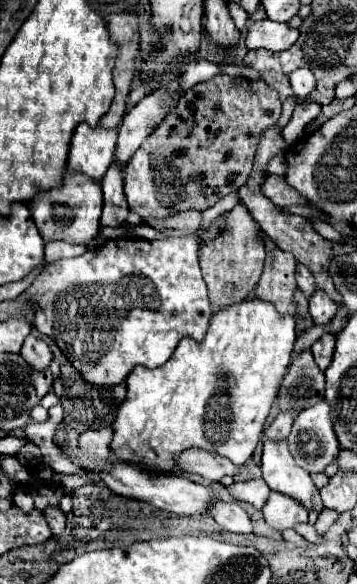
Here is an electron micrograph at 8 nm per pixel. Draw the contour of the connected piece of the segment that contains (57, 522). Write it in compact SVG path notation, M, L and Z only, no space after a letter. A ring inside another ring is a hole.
M47 506L43 514L45 514L45 518L47 518L49 526L51 526L53 536L59 536L63 532L63 528L65 528L65 512L59 506Z

